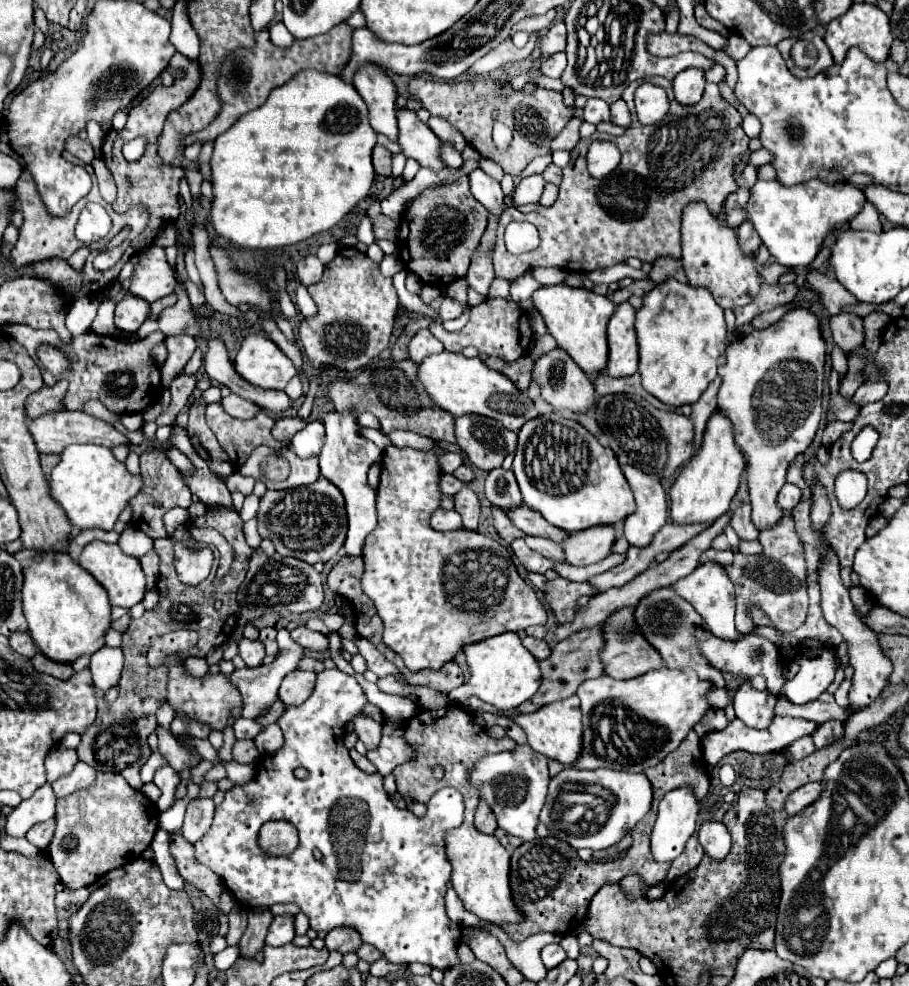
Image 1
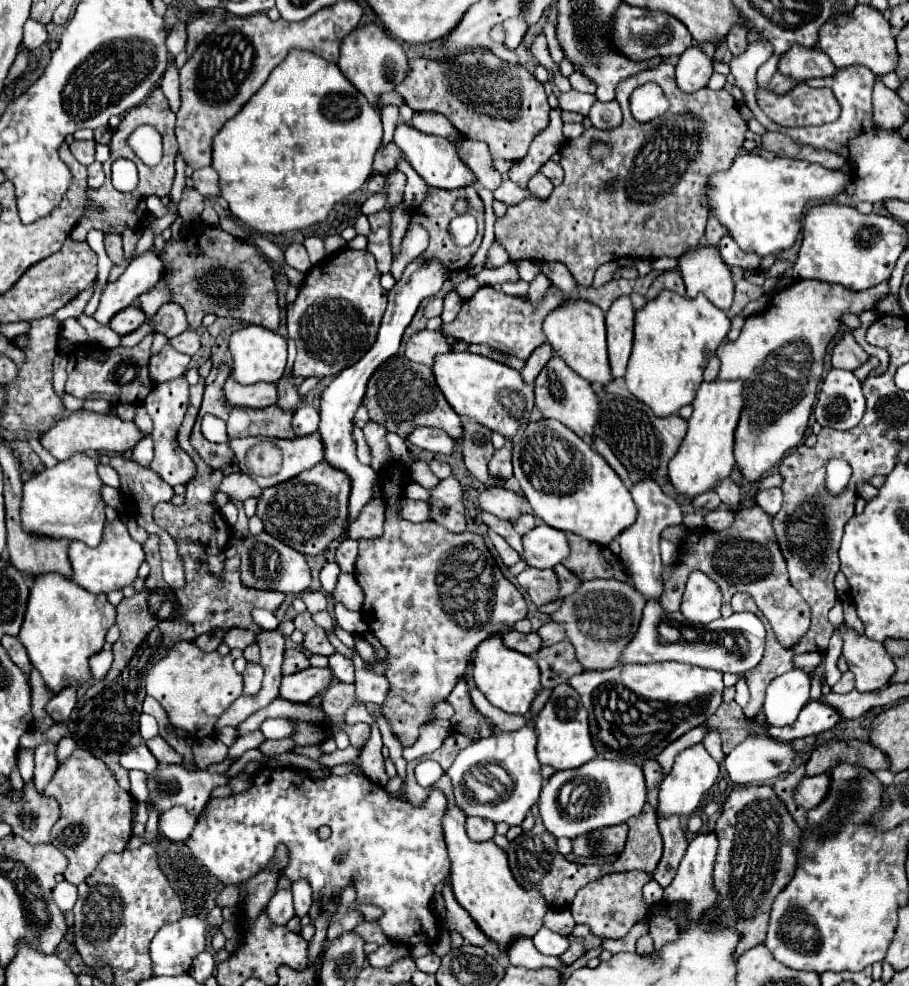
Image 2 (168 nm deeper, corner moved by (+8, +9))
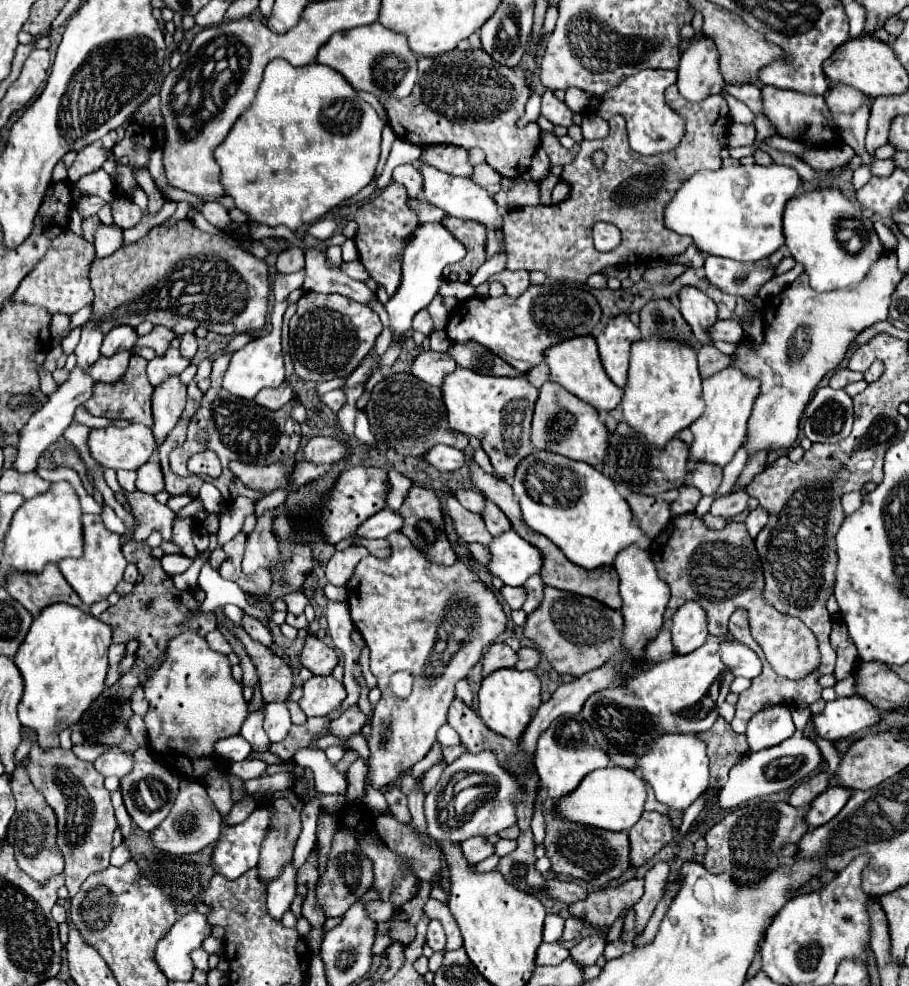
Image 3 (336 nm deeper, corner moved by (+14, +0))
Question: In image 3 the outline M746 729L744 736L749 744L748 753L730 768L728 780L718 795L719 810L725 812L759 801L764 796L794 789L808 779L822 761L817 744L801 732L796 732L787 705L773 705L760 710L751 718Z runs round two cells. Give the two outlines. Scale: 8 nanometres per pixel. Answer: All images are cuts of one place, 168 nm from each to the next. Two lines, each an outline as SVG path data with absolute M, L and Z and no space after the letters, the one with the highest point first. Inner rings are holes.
M773 705L760 710L751 718L746 729L744 736L749 744L748 753L778 746L796 732L790 707L787 705Z
M794 732L793 736L778 746L757 753L747 753L740 758L737 764L734 764L733 768L730 768L728 780L718 795L719 810L733 811L748 802L759 801L764 796L792 790L796 785L808 779L812 772L817 770L821 761L822 755L817 744L801 732Z

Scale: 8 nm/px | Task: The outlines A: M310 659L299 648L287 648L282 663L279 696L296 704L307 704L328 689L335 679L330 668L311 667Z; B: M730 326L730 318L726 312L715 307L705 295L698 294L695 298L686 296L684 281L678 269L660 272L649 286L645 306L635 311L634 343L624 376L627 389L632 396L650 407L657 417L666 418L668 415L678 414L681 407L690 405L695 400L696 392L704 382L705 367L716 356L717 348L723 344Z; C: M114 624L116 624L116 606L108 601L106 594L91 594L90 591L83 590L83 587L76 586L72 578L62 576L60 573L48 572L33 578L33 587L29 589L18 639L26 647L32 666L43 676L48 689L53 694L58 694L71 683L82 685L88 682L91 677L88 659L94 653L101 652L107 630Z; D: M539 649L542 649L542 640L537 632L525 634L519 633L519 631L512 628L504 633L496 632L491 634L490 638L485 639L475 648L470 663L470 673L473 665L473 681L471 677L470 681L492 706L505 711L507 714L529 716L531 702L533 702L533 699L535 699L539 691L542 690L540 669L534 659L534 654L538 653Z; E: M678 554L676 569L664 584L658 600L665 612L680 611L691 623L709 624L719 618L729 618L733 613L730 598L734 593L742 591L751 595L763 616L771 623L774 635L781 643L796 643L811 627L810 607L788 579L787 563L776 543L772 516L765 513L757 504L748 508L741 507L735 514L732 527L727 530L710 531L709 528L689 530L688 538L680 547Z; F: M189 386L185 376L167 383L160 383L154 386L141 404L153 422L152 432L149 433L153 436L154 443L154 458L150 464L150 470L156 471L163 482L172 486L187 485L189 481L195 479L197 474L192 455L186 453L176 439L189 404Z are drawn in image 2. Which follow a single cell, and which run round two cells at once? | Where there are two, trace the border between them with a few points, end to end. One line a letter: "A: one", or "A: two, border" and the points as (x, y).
A: two, border (310, 666), (296, 671), (282, 674)
B: two, border (685, 296), (670, 289), (663, 289), (651, 299), (646, 300)
C: one
D: two, border (503, 633), (501, 635), (502, 640), (508, 646), (533, 656)
E: two, border (680, 610), (687, 576), (693, 569), (700, 569), (719, 587), (722, 617)
F: one

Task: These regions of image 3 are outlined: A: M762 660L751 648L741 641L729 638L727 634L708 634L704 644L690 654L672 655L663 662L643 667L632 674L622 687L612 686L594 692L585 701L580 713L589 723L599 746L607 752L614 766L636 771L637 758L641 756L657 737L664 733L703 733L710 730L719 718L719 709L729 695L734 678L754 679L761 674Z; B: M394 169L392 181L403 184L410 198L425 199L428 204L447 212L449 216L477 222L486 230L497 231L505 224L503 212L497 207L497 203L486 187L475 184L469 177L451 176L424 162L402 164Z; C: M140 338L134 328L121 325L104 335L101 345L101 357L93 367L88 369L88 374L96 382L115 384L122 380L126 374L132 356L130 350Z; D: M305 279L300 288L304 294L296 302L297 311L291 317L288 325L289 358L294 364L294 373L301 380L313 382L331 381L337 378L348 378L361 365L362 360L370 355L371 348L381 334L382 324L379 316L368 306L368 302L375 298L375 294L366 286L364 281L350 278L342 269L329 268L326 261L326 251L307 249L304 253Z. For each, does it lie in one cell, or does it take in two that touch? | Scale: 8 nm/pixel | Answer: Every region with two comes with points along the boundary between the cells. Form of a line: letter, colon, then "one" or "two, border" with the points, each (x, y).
A: two, border (728, 637), (719, 645), (719, 657), (736, 676)
B: two, border (419, 164), (423, 180), (421, 189), (423, 198)
C: two, border (129, 351), (124, 349), (108, 357), (101, 357)
D: two, border (304, 293), (307, 291), (339, 293), (367, 304)

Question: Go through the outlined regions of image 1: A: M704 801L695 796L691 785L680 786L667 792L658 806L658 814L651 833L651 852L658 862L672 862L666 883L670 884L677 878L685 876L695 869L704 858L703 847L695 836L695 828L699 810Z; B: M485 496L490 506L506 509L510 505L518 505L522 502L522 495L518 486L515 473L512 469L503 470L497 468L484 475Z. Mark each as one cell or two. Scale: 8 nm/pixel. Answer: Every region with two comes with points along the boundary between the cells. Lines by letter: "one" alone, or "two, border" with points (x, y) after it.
A: two, border (693, 835), (684, 843), (684, 848), (680, 854), (671, 861)
B: one

